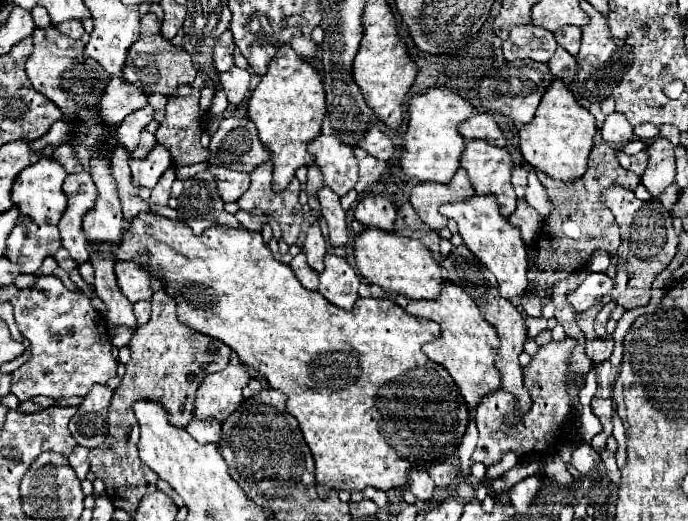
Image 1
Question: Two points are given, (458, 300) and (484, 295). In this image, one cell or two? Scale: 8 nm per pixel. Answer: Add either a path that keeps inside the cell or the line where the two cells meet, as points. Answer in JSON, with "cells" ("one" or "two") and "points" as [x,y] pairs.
{"cells":"two","points":[[444,280],[458,285],[477,302],[487,321],[490,321],[497,330],[497,335],[500,337],[499,348]]}

